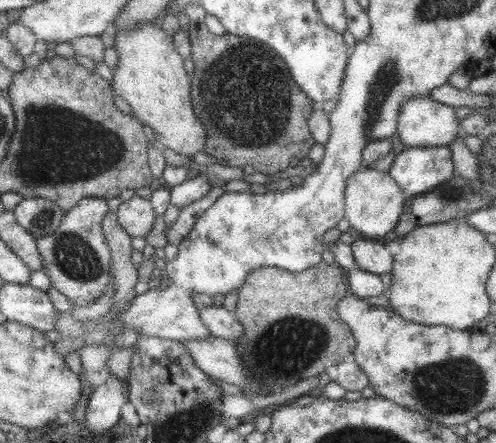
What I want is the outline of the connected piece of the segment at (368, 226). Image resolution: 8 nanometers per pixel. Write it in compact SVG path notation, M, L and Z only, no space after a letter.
M361 166L357 172L348 174L344 190L344 211L349 226L364 238L383 238L398 223L405 198L397 183L385 172Z

